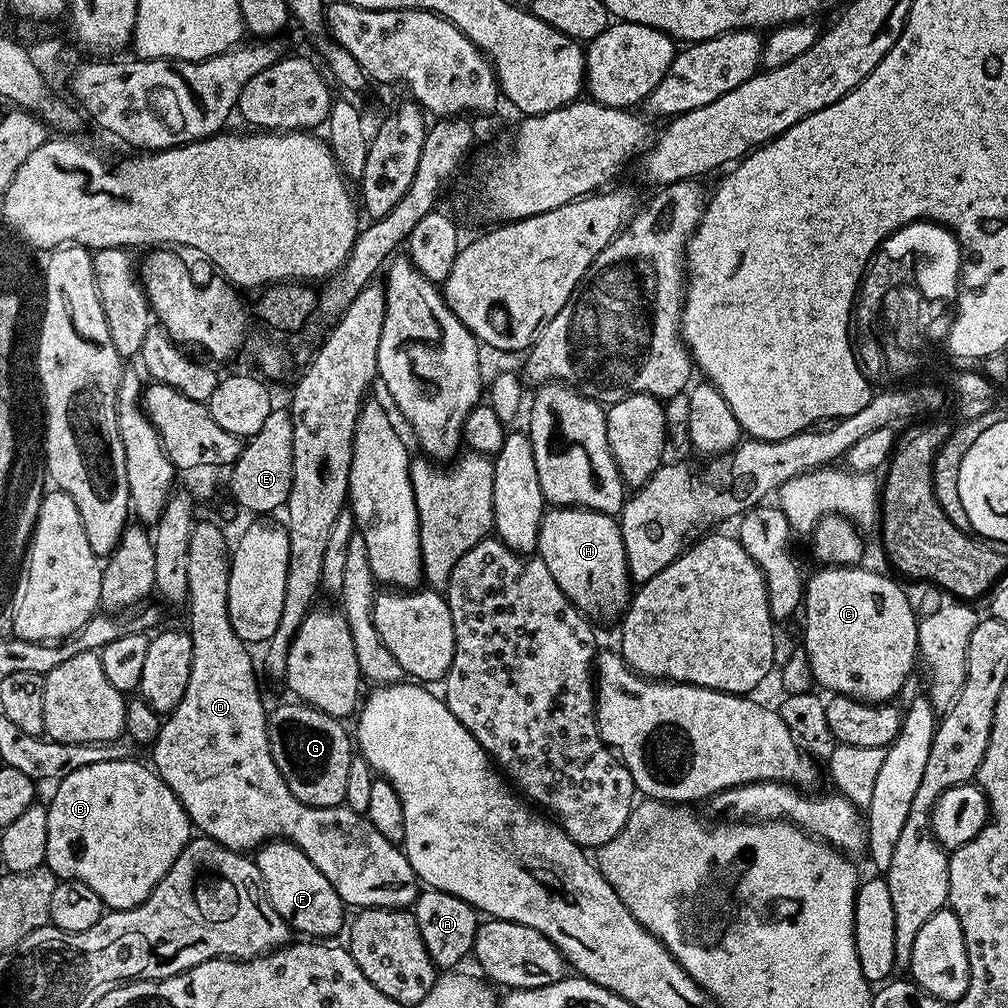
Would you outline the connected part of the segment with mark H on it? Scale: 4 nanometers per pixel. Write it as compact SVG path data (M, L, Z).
M549 507L540 523L536 546L540 560L546 562L546 570L558 582L558 590L581 612L589 617L619 617L628 607L630 577L617 517L589 508Z

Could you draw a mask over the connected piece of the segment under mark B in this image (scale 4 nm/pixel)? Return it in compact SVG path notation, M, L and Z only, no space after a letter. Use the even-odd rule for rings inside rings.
M129 758L127 760L119 760L118 762L98 762L94 766L82 766L82 770L74 770L74 774L66 774L66 778L58 781L55 785L56 793L53 794L52 801L47 801L46 804L48 809L48 825L46 826L44 864L60 880L86 882L86 886L90 886L90 890L94 890L94 894L98 894L98 898L102 898L105 909L108 910L137 908L152 893L152 888L158 886L158 882L168 873L170 866L174 866L178 854L182 854L182 850L194 836L194 825L189 820L186 810L180 804L180 799L172 793L170 786L166 786L166 782L162 777L157 776L147 763L144 764L139 764L136 758Z

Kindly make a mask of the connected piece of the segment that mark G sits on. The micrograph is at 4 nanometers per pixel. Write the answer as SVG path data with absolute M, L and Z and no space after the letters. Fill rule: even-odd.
M303 702L280 704L268 712L270 754L286 778L286 786L302 802L315 808L338 808L346 798L346 781L350 778L350 762L354 755L354 740L343 727L322 710Z

